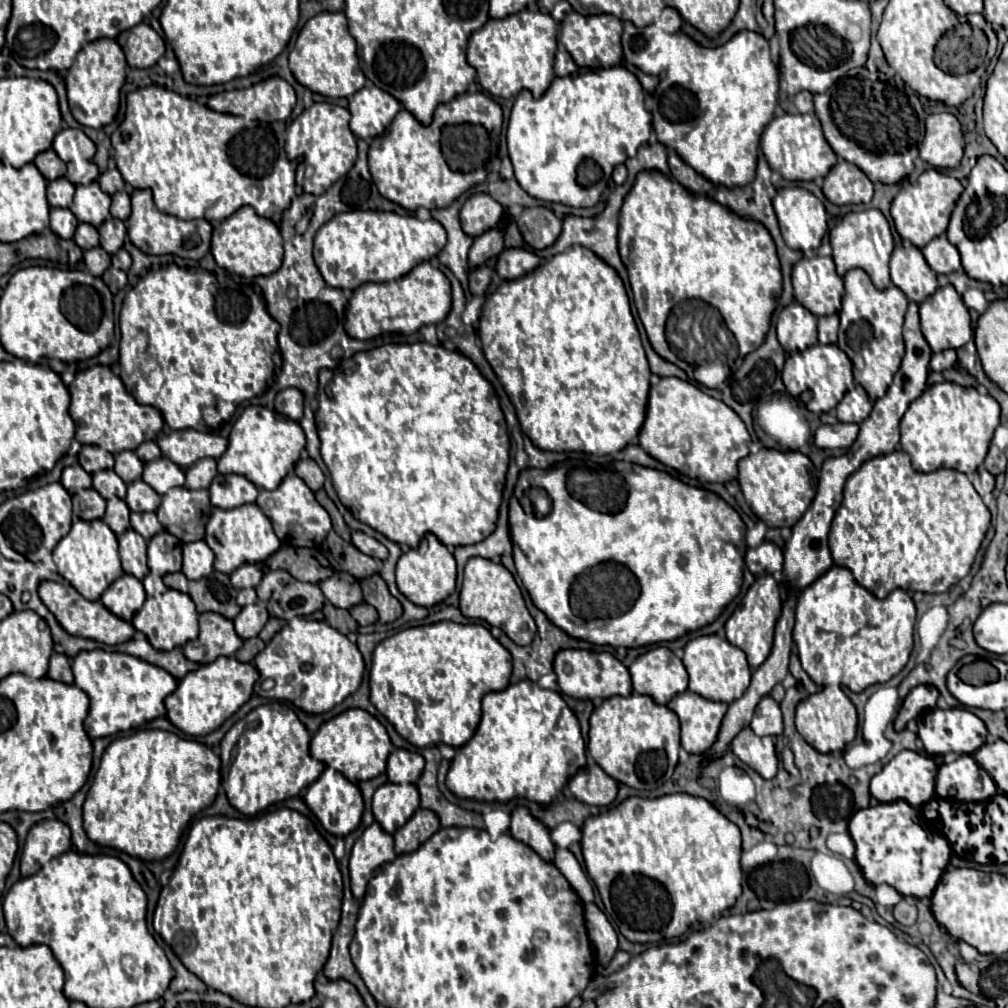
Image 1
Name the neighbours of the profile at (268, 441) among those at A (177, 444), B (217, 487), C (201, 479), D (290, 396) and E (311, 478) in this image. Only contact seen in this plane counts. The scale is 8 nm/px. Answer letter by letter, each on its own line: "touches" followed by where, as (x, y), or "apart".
A: touches (225, 449)
B: touches (243, 476)
C: touches (216, 467)
D: touches (285, 415)
E: touches (296, 462)

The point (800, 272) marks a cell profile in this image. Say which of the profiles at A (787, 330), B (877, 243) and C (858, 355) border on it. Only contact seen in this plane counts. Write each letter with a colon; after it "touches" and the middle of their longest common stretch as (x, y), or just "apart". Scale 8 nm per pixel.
A: touches (806, 308)
B: touches (834, 266)
C: touches (843, 295)

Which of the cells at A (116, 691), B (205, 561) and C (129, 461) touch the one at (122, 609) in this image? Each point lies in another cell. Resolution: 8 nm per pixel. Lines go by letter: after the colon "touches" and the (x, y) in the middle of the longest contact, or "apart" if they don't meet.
A: apart
B: apart
C: apart

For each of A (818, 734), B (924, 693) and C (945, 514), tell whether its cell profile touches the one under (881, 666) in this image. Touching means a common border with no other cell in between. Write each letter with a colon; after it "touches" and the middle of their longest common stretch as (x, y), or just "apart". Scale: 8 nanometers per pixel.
A: touches (832, 685)
B: apart
C: touches (867, 588)

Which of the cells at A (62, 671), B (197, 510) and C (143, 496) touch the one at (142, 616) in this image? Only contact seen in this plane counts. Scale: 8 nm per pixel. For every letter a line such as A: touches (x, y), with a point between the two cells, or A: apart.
A: apart
B: apart
C: apart

